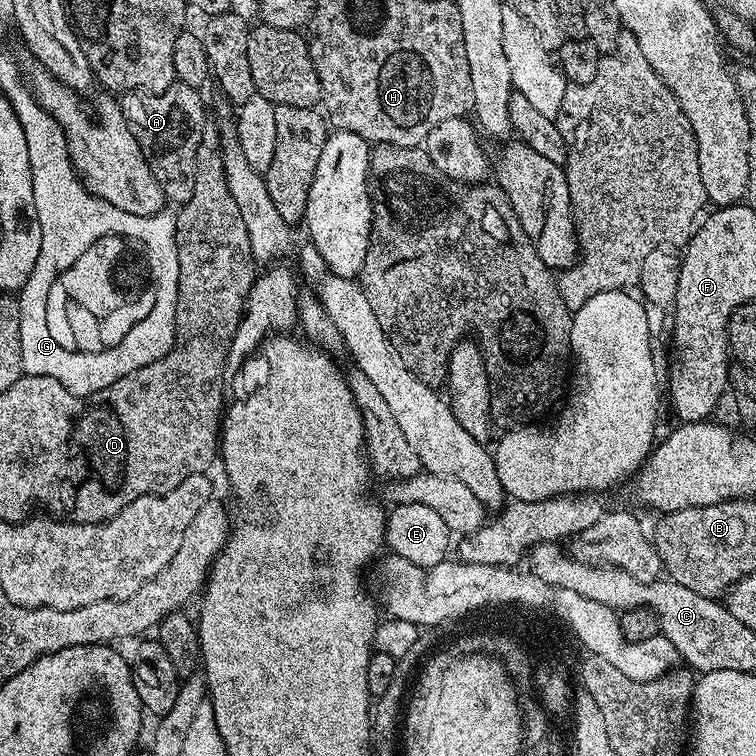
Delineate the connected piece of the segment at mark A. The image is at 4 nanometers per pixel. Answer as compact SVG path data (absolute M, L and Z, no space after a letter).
M179 82L170 85L162 94L145 94L143 92L125 92L118 103L126 122L130 126L130 134L138 138L138 146L158 182L164 191L165 201L179 206L190 202L190 194L194 194L194 158L198 154L198 142L202 142L202 130L206 123L204 117L204 100L197 89Z

